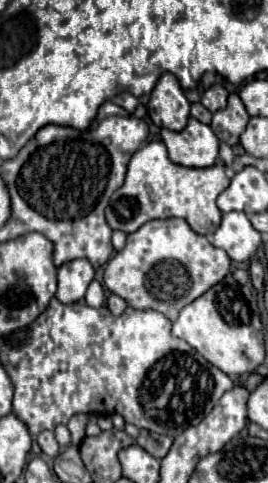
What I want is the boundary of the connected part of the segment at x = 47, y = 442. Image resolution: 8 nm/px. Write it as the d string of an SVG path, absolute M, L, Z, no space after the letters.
M42 431L42 433L36 437L36 441L38 441L40 449L42 449L48 457L56 457L56 455L60 453L60 445L58 445L58 441L56 441L56 437L54 437L52 431Z

